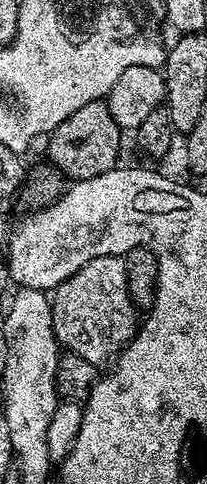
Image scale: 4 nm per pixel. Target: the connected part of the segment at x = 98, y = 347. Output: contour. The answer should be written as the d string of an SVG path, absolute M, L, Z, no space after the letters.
M94 255L86 259L85 265L75 272L70 272L54 292L51 292L53 305L53 333L57 336L58 345L62 349L70 348L70 353L84 360L86 365L101 364L104 360L112 361L120 357L129 341L139 331L139 309L129 297L129 279L124 259L119 256Z

